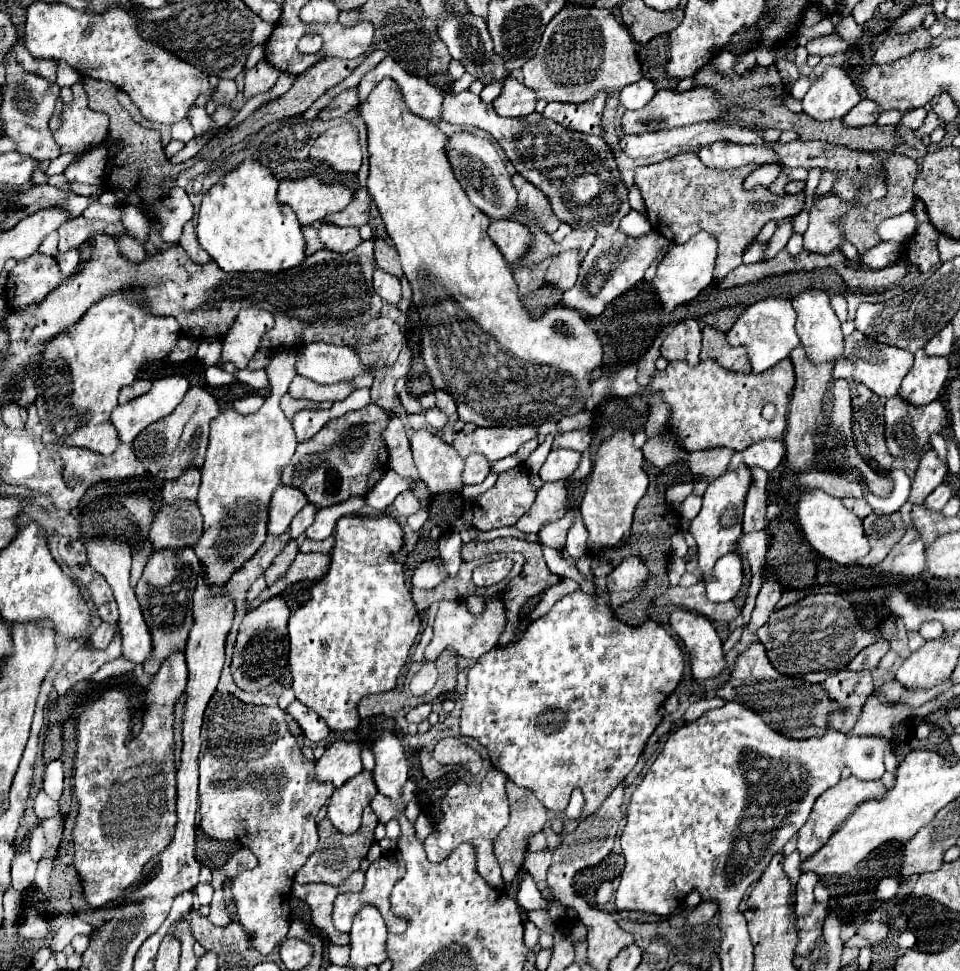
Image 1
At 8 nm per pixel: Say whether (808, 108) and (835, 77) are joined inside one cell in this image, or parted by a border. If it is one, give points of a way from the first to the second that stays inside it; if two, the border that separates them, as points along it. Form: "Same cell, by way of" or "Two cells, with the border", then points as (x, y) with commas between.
Same cell, by way of (824, 95)

